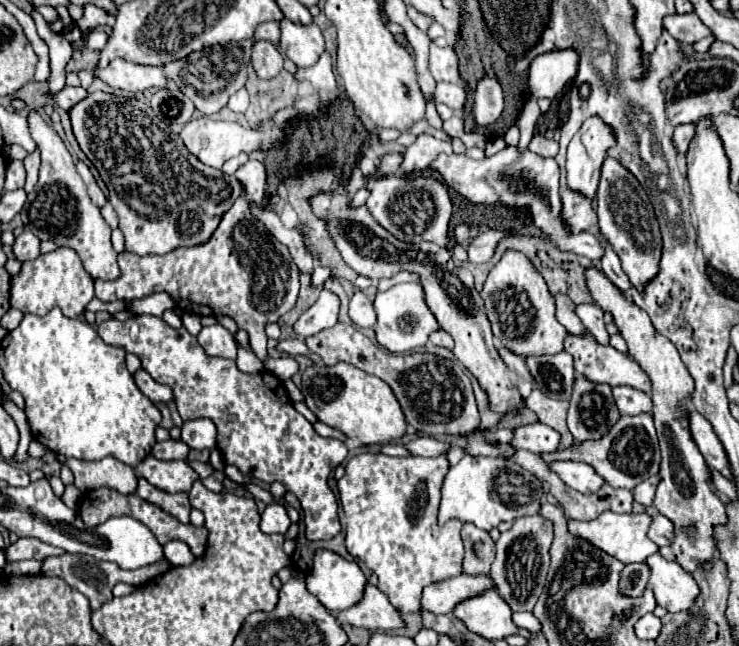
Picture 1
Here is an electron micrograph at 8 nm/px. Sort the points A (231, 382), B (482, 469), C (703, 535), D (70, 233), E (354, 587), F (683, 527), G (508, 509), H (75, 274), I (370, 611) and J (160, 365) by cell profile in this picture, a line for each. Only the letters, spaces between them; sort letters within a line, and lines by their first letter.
A J
B G
C F
D
E
H
I

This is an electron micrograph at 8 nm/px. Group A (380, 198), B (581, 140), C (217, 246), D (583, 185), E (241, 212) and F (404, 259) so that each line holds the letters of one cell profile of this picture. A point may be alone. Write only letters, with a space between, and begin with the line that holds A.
A
B D
C E
F

